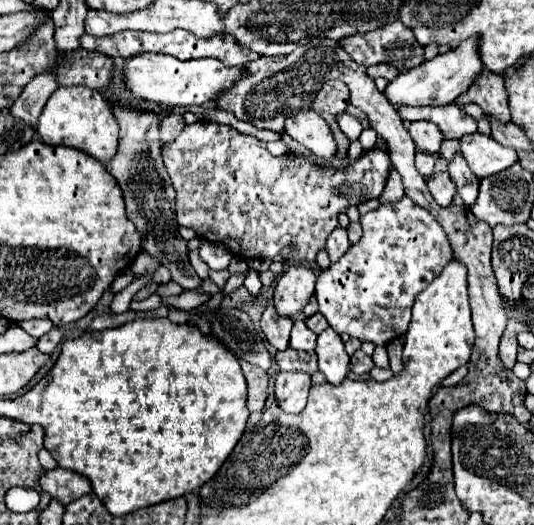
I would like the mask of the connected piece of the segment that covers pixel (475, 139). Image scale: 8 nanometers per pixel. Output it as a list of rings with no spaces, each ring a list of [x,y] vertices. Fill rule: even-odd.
[[[479,132],[461,138],[461,154],[479,180],[493,176],[517,162],[517,152],[513,148],[505,148],[491,136]]]

